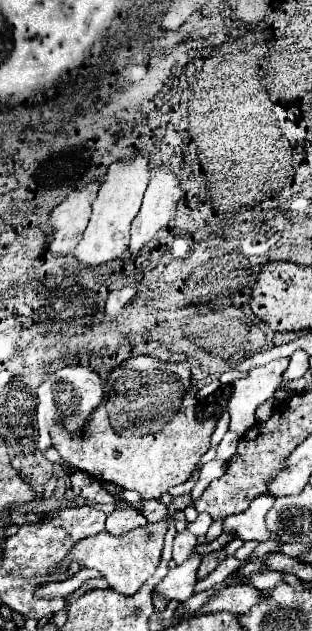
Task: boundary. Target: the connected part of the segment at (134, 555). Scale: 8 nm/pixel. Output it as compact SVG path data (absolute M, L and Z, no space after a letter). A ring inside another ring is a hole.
M158 521L150 523L146 527L138 527L122 537L114 537L108 531L102 531L94 537L86 537L82 541L78 541L68 559L74 563L80 563L84 569L96 569L100 571L106 581L110 583L112 589L116 589L118 593L124 595L134 595L142 583L146 583L146 579L156 571L158 563L160 563L160 555L162 555L162 547L164 547L164 535L168 527L166 521Z

